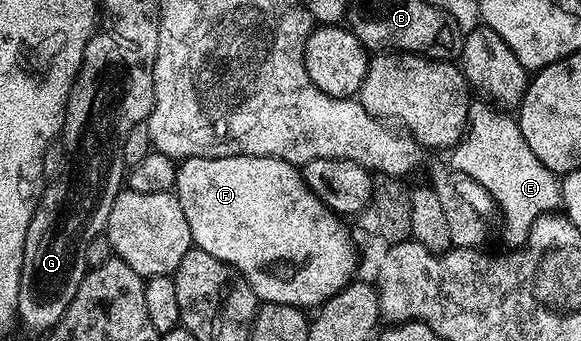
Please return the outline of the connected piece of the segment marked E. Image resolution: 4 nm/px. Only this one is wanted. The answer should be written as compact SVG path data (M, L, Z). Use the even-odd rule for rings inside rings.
M476 99L468 105L468 127L464 138L451 149L450 168L453 173L469 176L478 187L492 195L504 219L504 240L508 243L505 245L519 246L528 239L539 216L555 213L561 207L560 180L557 173L546 170L546 166L534 158L534 150L526 146L526 138L522 138L515 115L507 116L504 113L507 111Z

